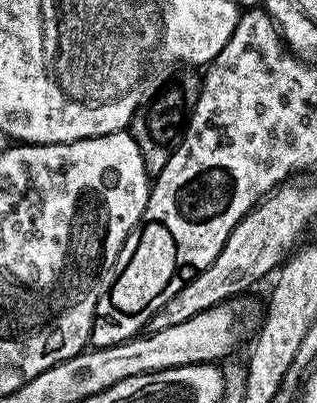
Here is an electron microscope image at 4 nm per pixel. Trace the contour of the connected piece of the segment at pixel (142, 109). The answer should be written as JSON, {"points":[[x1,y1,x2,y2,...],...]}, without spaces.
{"points":[[179,68,153,97,138,106,134,118,130,121,128,132,136,139,136,147,140,147,144,167,151,178,158,177,160,171,164,171,164,163,172,159,176,147,186,133,186,123,196,107,196,99,202,90,202,77,194,73,197,72,193,68]]}

